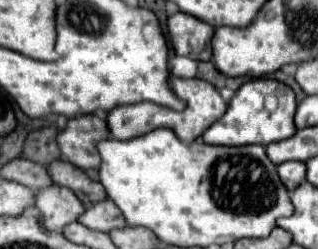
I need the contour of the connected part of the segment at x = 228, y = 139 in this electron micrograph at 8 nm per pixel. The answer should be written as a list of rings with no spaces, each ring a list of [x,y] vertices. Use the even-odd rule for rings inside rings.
[[[269,78],[249,80],[237,90],[235,98],[229,102],[229,110],[225,112],[225,116],[219,118],[211,128],[205,130],[203,142],[215,144],[215,146],[247,146],[247,144],[267,146],[271,142],[287,140],[297,132],[295,122],[293,122],[295,108],[297,108],[295,92],[289,86],[281,84],[279,80],[269,80]],[[269,94],[277,96],[277,110],[275,112],[269,112],[265,108],[265,98]]]

